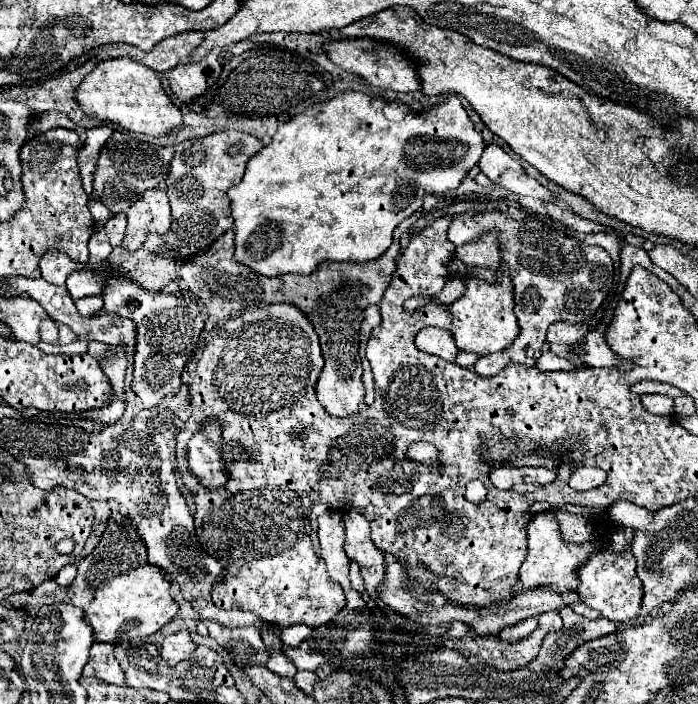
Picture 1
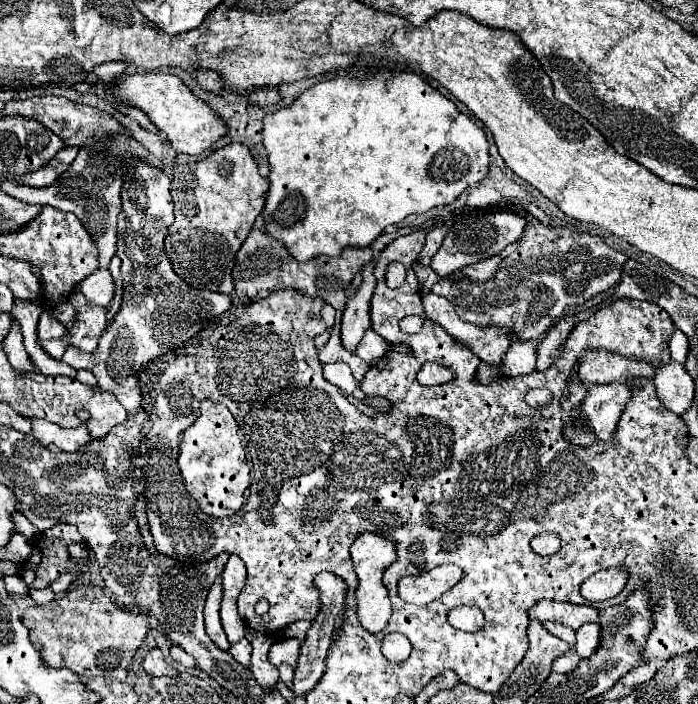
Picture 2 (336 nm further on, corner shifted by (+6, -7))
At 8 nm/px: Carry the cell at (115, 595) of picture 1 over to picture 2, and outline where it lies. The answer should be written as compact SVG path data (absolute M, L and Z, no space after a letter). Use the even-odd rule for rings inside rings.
M78 587L56 601L30 607L22 615L22 623L46 667L66 667L80 677L104 675L118 681L126 679L128 663L150 629L148 617L112 605L100 587Z

